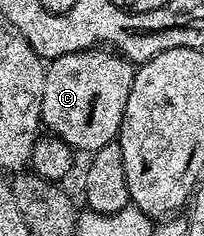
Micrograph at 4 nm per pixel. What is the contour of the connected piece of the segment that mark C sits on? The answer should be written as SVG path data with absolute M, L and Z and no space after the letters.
M105 48L61 55L45 68L41 122L74 151L90 154L118 137L136 69L126 57Z

